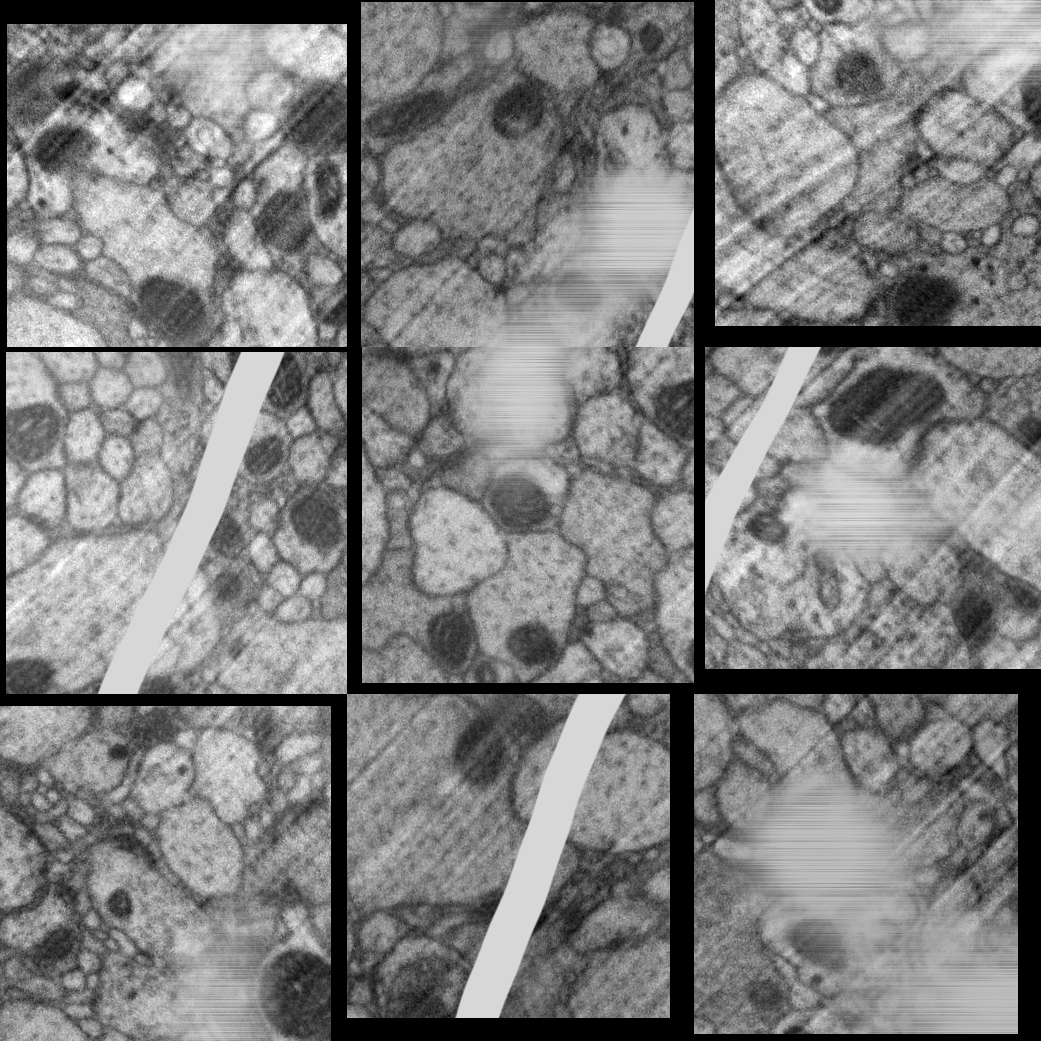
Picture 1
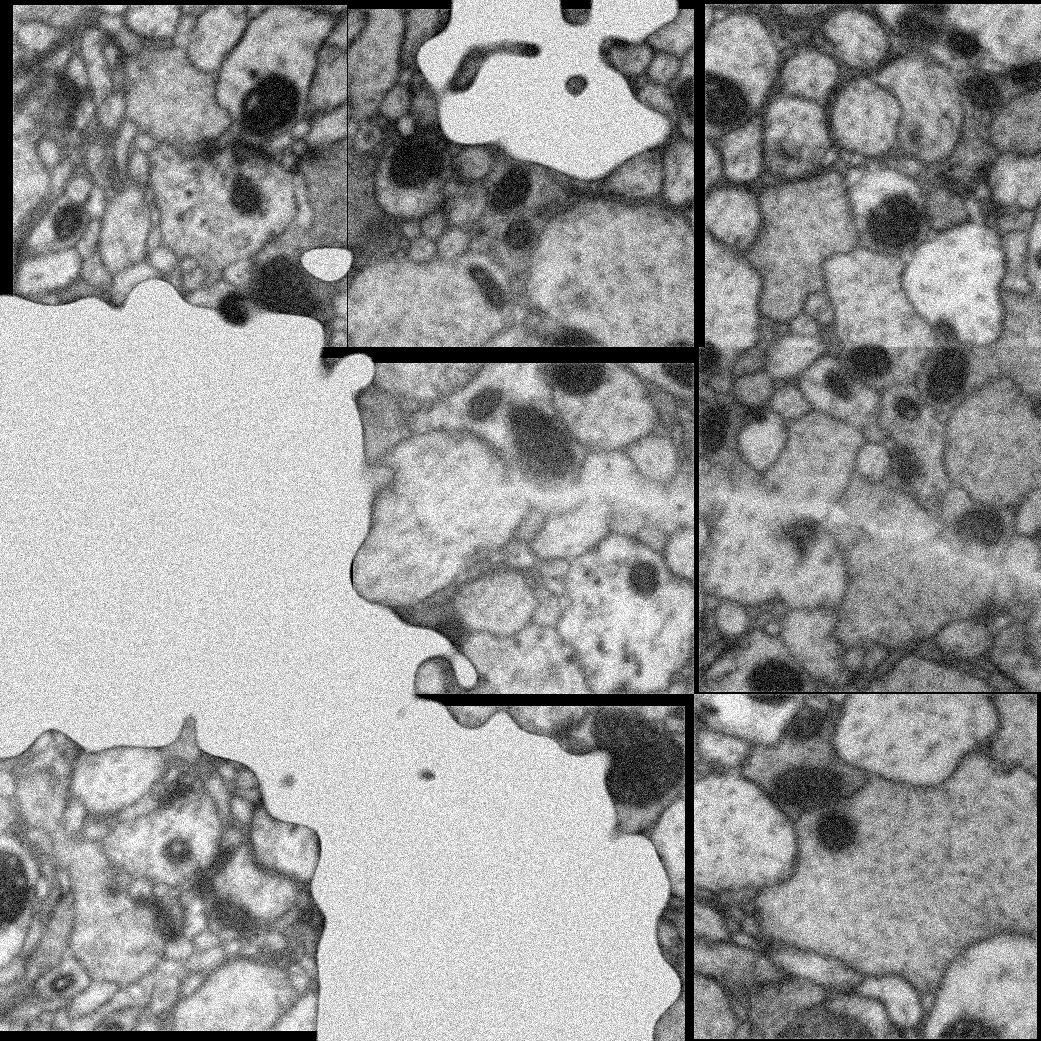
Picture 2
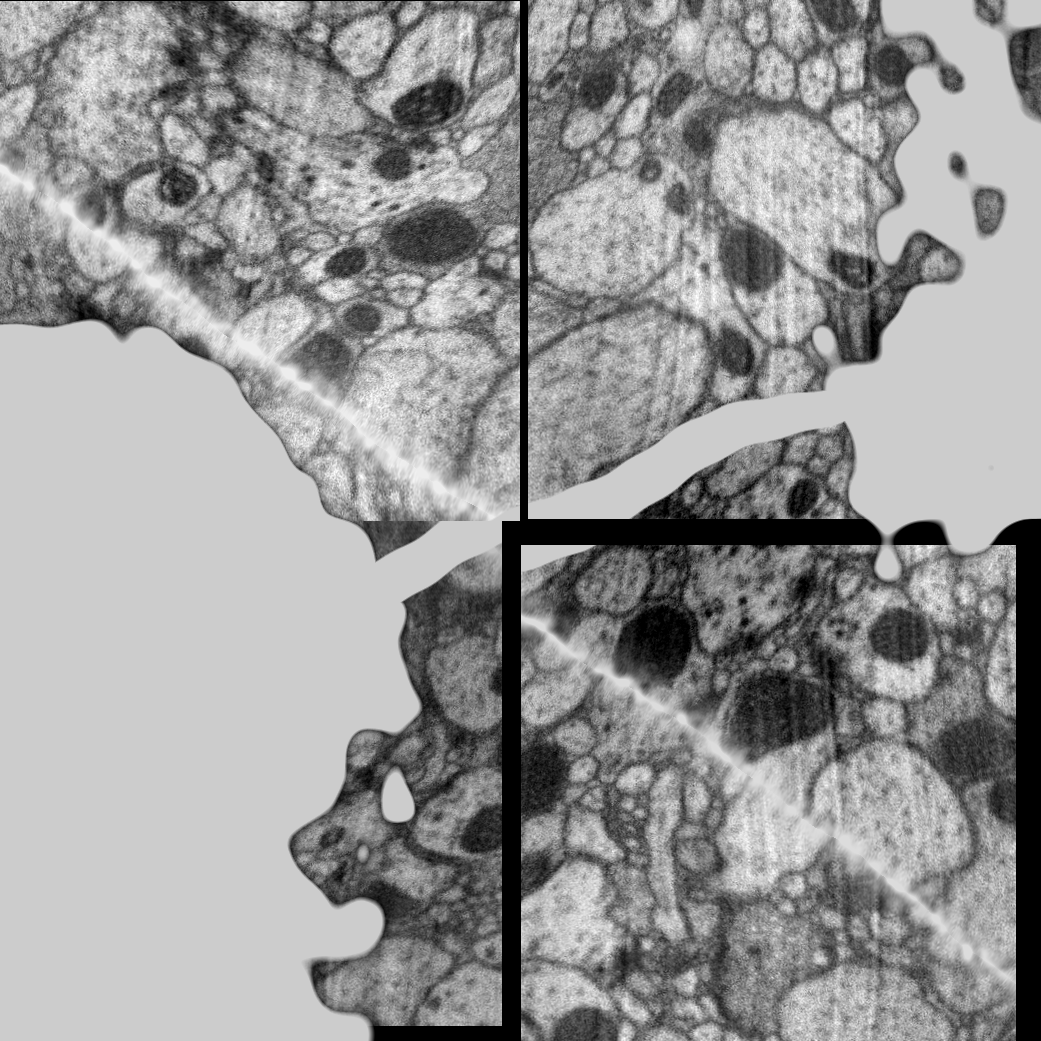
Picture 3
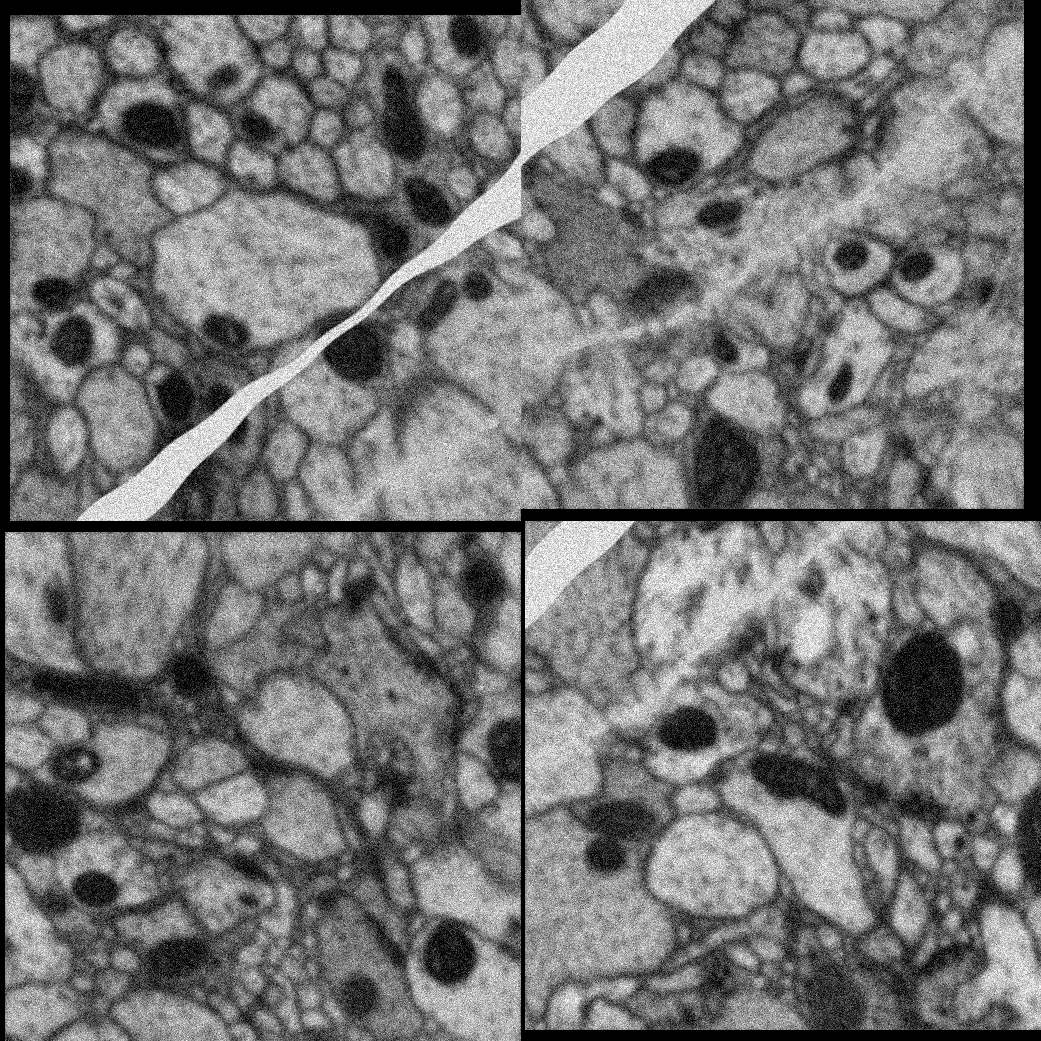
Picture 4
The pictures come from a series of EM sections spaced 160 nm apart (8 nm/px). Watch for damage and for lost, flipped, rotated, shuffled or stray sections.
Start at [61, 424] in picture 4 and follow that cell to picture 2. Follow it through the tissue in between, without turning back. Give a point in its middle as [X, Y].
[873, 463]

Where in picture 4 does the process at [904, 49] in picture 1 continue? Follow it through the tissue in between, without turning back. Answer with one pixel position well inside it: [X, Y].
[694, 374]

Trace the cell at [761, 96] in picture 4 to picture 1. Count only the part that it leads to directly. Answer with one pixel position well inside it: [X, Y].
[872, 765]

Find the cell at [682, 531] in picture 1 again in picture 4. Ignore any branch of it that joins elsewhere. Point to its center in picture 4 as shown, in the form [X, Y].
[183, 188]

